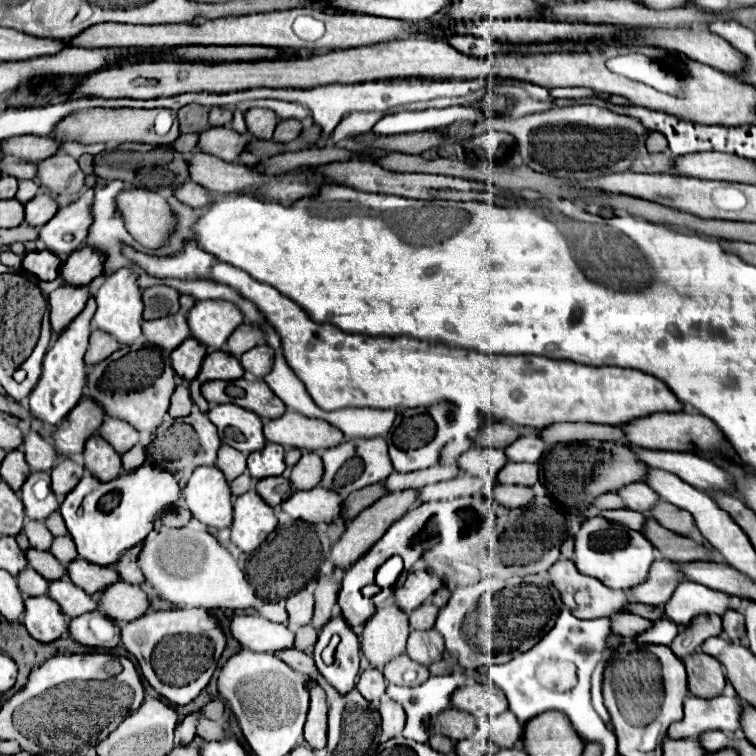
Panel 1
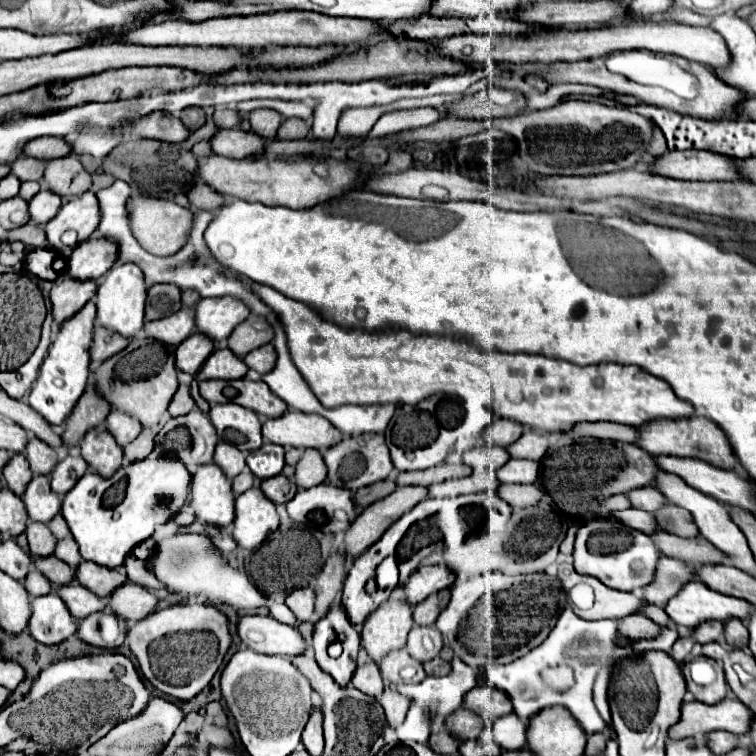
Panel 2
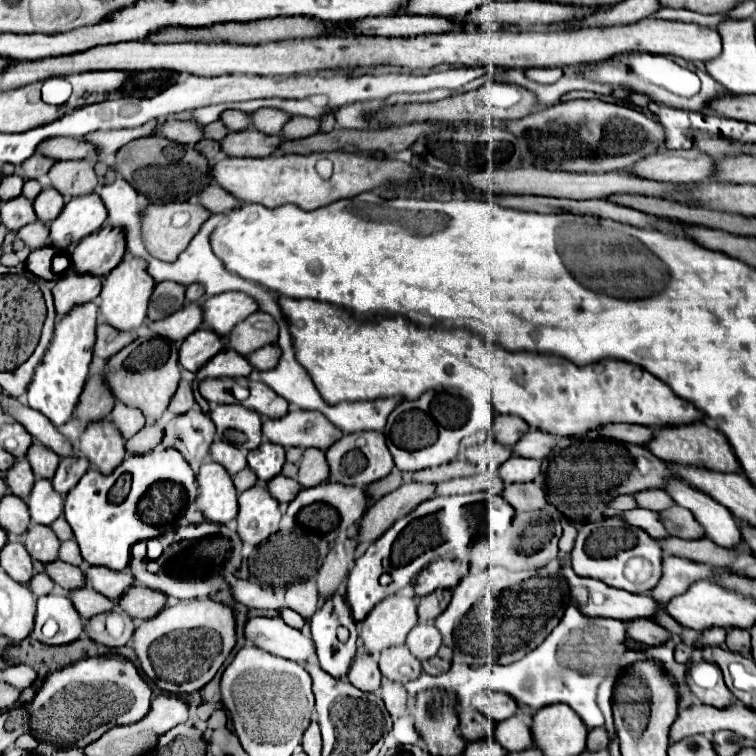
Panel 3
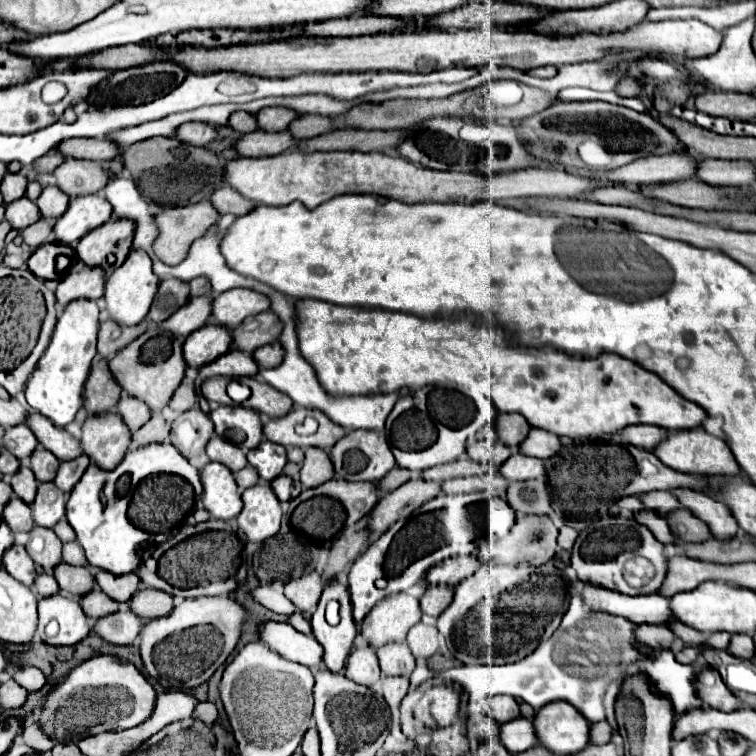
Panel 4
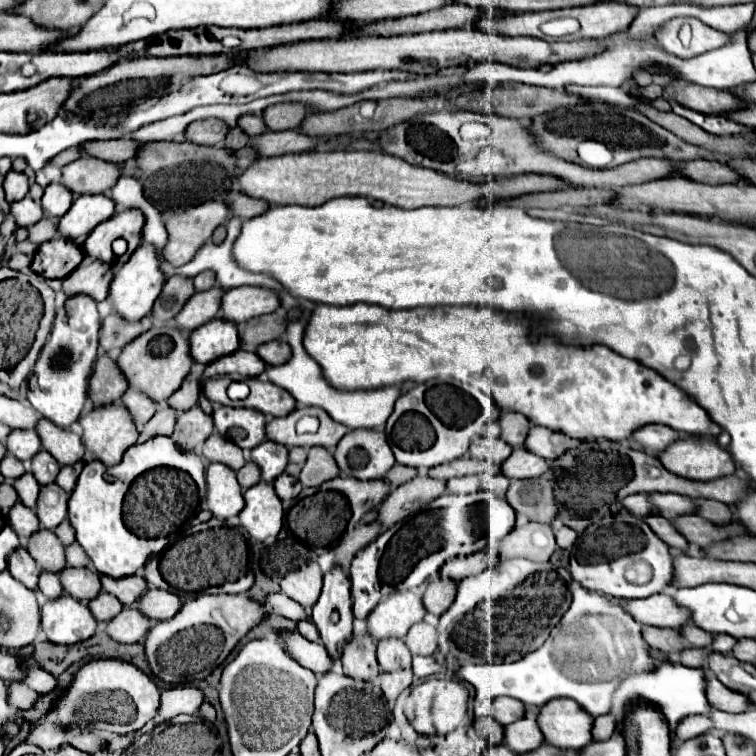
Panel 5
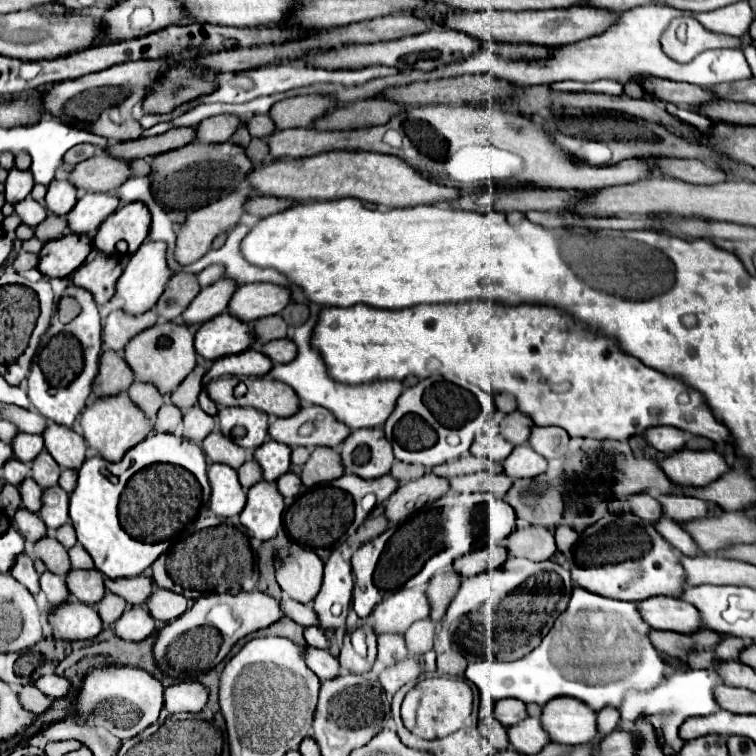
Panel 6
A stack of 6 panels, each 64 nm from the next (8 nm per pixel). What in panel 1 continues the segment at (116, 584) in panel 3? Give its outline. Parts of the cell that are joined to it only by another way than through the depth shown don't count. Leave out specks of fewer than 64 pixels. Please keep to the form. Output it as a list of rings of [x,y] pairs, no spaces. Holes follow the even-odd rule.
[[[82,558],[72,560],[66,566],[66,570],[68,570],[70,580],[88,594],[96,594],[102,588],[106,588],[118,580],[118,574],[112,566],[110,568],[98,568],[98,564],[90,564]]]

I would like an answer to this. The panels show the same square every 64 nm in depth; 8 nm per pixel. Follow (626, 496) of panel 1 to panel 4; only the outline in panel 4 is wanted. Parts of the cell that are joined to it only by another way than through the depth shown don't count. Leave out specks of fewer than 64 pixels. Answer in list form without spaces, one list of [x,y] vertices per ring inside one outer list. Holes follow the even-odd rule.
[[[646,492],[640,496],[640,500],[642,500],[644,508],[654,510],[660,516],[680,508],[680,502],[676,500],[676,496],[672,492]]]

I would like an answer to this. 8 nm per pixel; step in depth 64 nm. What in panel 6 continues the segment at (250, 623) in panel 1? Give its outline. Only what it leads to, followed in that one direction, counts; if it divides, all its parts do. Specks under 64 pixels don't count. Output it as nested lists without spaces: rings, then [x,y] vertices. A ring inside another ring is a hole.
[[[304,646],[302,654],[306,656],[306,666],[320,678],[320,680],[328,680],[338,676],[338,660],[322,648],[312,648],[312,646]]]

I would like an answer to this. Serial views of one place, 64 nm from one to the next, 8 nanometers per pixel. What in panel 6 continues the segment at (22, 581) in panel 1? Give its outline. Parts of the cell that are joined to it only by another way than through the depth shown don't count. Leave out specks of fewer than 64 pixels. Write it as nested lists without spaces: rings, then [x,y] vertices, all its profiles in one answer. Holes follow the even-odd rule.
[[[48,570],[40,576],[40,588],[46,594],[50,604],[60,604],[60,602],[66,602],[66,598],[68,598],[68,588],[66,588],[64,576],[52,574]]]

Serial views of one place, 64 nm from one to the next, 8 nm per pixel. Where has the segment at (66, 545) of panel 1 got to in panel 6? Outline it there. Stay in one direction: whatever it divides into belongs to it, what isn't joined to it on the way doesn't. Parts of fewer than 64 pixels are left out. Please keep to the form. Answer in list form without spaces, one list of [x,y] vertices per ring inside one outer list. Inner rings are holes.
[[[76,544],[74,548],[70,548],[70,550],[68,550],[68,556],[70,556],[72,568],[84,568],[84,570],[94,568],[94,562],[90,560],[90,554],[88,554],[80,544]]]

